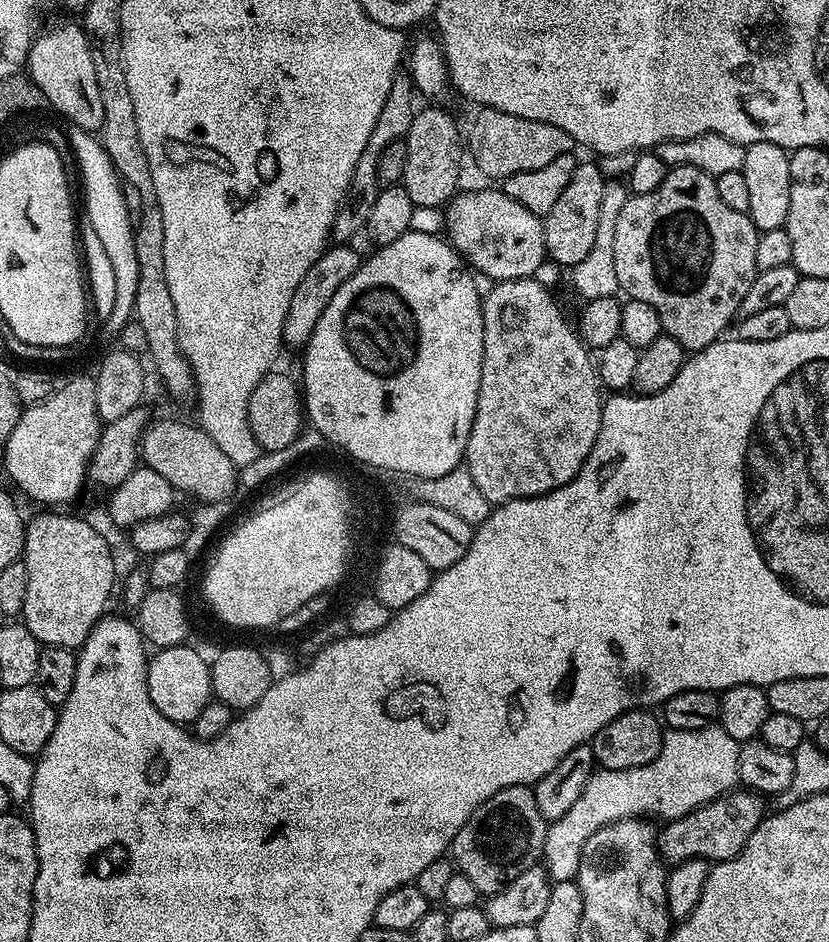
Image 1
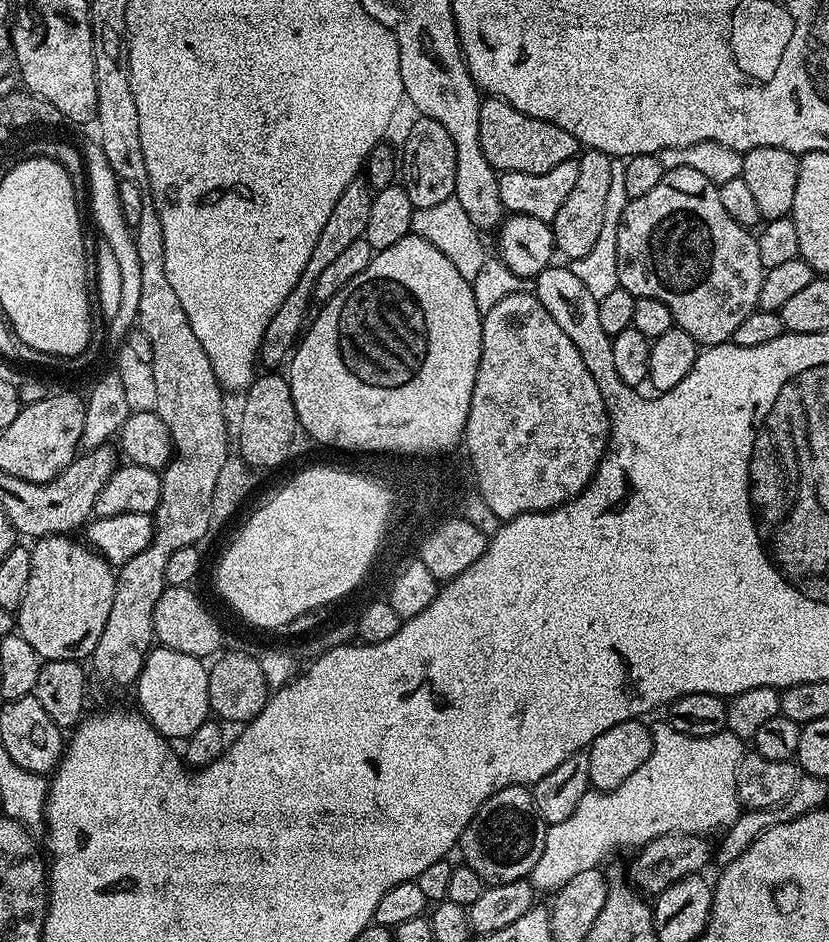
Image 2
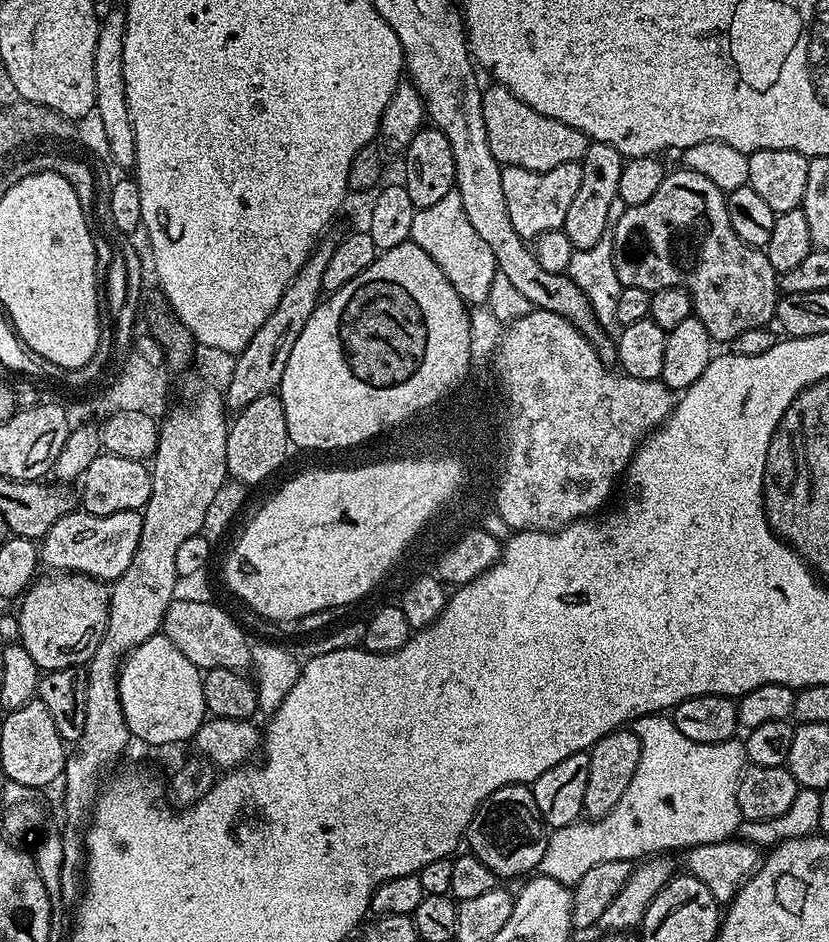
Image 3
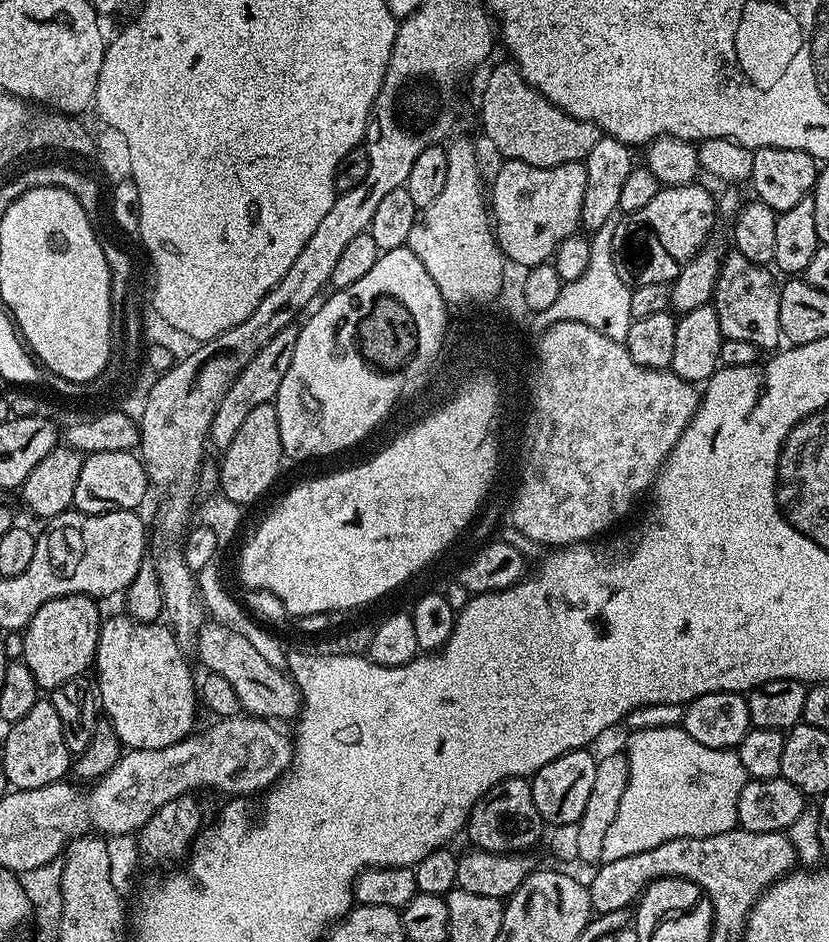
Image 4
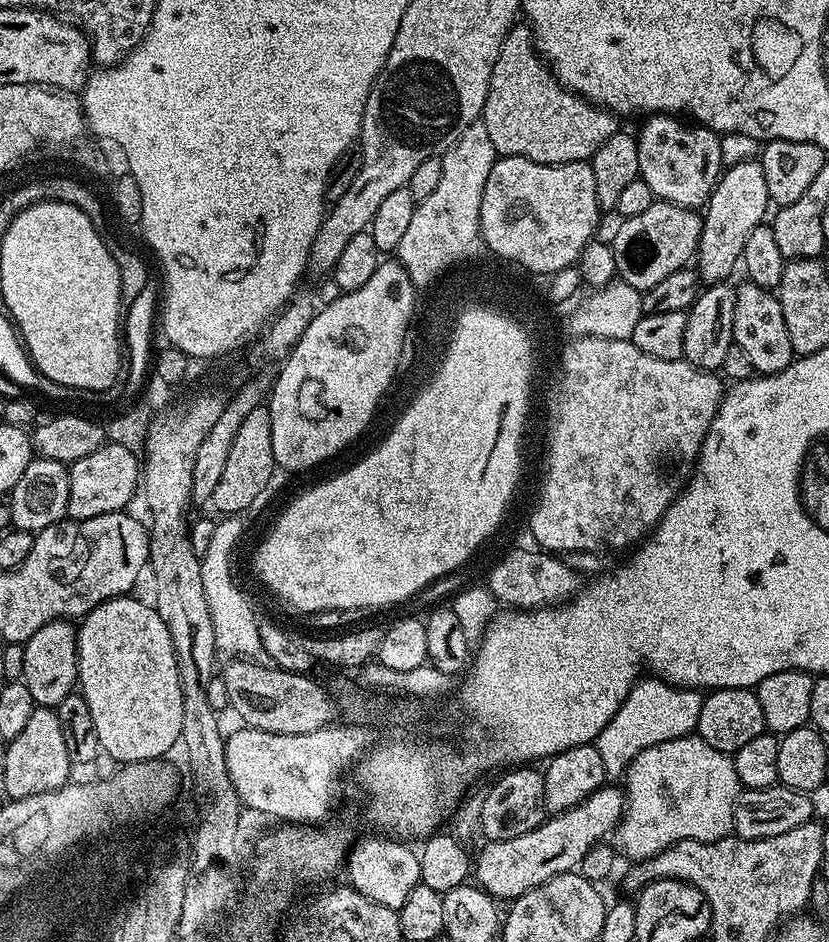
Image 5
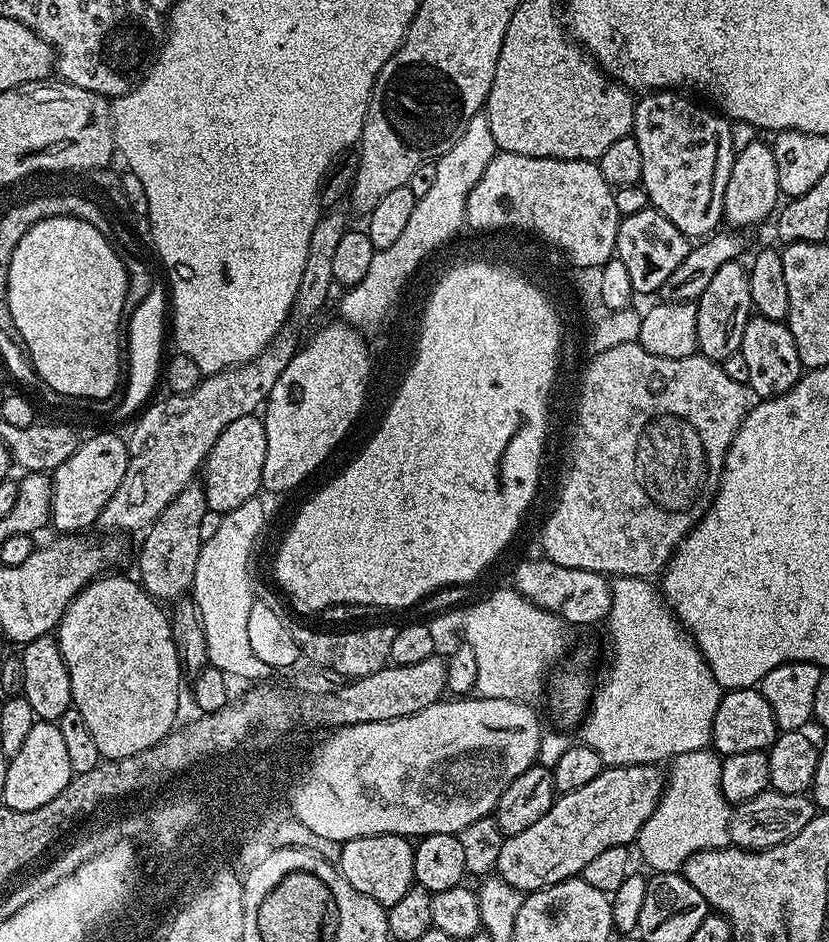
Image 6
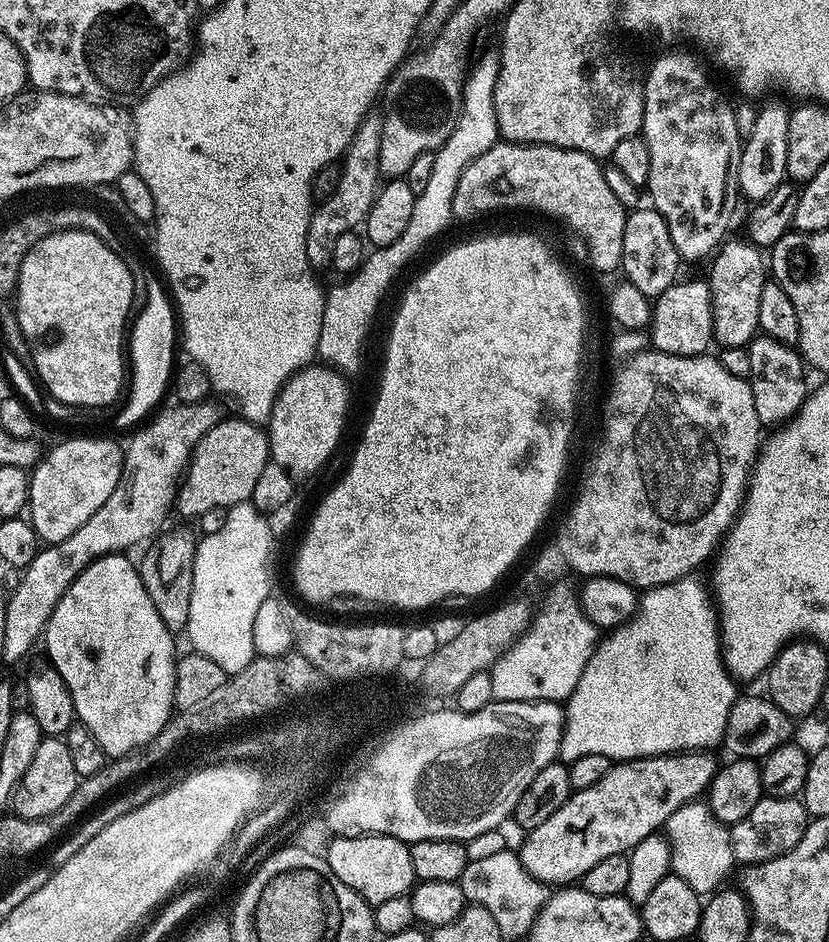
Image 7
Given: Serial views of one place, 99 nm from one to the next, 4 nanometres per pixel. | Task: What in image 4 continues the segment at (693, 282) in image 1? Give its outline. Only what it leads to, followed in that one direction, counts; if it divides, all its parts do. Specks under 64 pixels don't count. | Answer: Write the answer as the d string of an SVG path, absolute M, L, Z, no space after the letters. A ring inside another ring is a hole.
M700 182L661 187L648 205L627 213L614 230L612 261L618 277L631 286L646 282L668 284L709 243L708 235L715 224L716 200ZM739 254L731 255L723 257L720 277L711 299L718 314L718 326L722 326L722 334L726 340L739 338L742 342L754 342L754 346L761 350L775 349L775 344L782 340L778 322L778 280L768 273L769 269L765 265L750 262Z

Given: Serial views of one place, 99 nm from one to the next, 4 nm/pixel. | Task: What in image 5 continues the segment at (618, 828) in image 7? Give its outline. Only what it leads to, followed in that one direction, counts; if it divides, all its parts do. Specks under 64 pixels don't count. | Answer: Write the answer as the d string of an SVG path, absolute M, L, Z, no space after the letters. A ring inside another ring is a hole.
M605 786L570 810L549 815L543 824L518 838L488 840L485 848L474 856L475 883L497 901L511 902L550 878L579 869L584 855L597 847L603 836L615 833L624 815L625 799L621 789L619 792Z

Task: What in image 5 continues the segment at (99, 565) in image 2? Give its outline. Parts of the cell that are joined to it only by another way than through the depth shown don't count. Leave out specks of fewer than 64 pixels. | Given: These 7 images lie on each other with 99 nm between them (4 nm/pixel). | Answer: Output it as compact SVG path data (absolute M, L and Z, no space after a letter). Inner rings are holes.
M71 619L51 620L25 642L22 654L22 679L26 690L41 708L56 709L78 684L78 628Z

